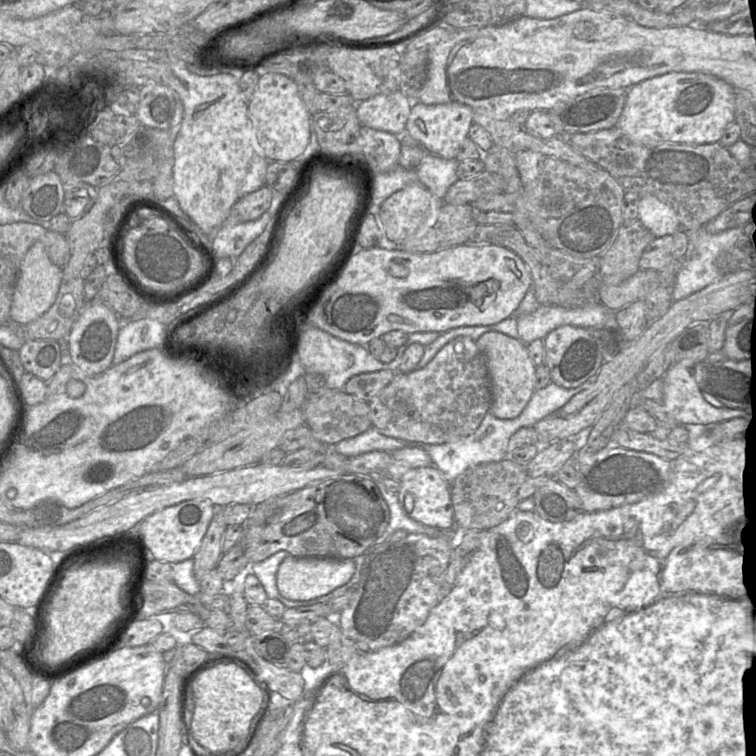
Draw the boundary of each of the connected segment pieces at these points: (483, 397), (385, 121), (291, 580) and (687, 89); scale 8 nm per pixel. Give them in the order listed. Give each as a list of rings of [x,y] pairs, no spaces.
[[[456,337],[448,342],[422,368],[409,373],[395,373],[393,380],[369,402],[372,428],[385,436],[413,442],[442,444],[457,441],[472,434],[480,425],[492,403],[489,370],[476,342],[468,337]]]
[[[398,90],[379,94],[356,104],[357,118],[362,126],[401,136],[413,105],[413,101]]]
[[[288,555],[279,565],[276,585],[279,593],[290,600],[307,601],[325,596],[350,582],[356,572],[354,559],[295,557]]]
[[[669,72],[643,80],[626,90],[623,110],[615,128],[635,144],[655,146],[662,142],[709,144],[718,142],[725,126],[734,120],[734,89],[722,79],[701,72]]]

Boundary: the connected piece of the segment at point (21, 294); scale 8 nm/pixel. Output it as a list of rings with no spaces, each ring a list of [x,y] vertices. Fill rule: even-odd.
[[[35,242],[24,256],[10,308],[10,322],[13,325],[30,323],[44,314],[55,302],[62,279],[62,269],[49,258],[44,245]]]

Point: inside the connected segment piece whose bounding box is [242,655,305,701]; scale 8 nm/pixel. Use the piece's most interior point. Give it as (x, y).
(290, 684)

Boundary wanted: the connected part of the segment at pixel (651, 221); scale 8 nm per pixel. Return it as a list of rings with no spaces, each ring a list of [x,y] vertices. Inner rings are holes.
[[[652,195],[640,197],[638,220],[655,236],[660,237],[681,230],[675,210]]]

